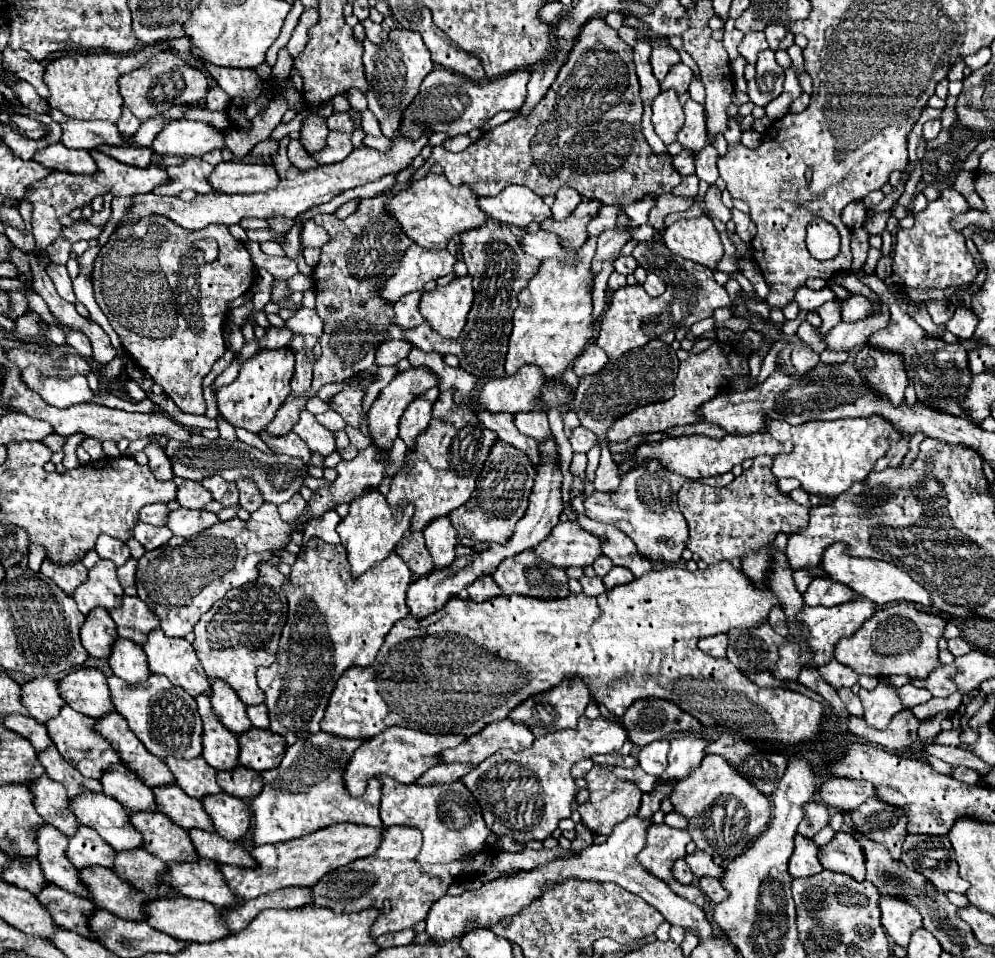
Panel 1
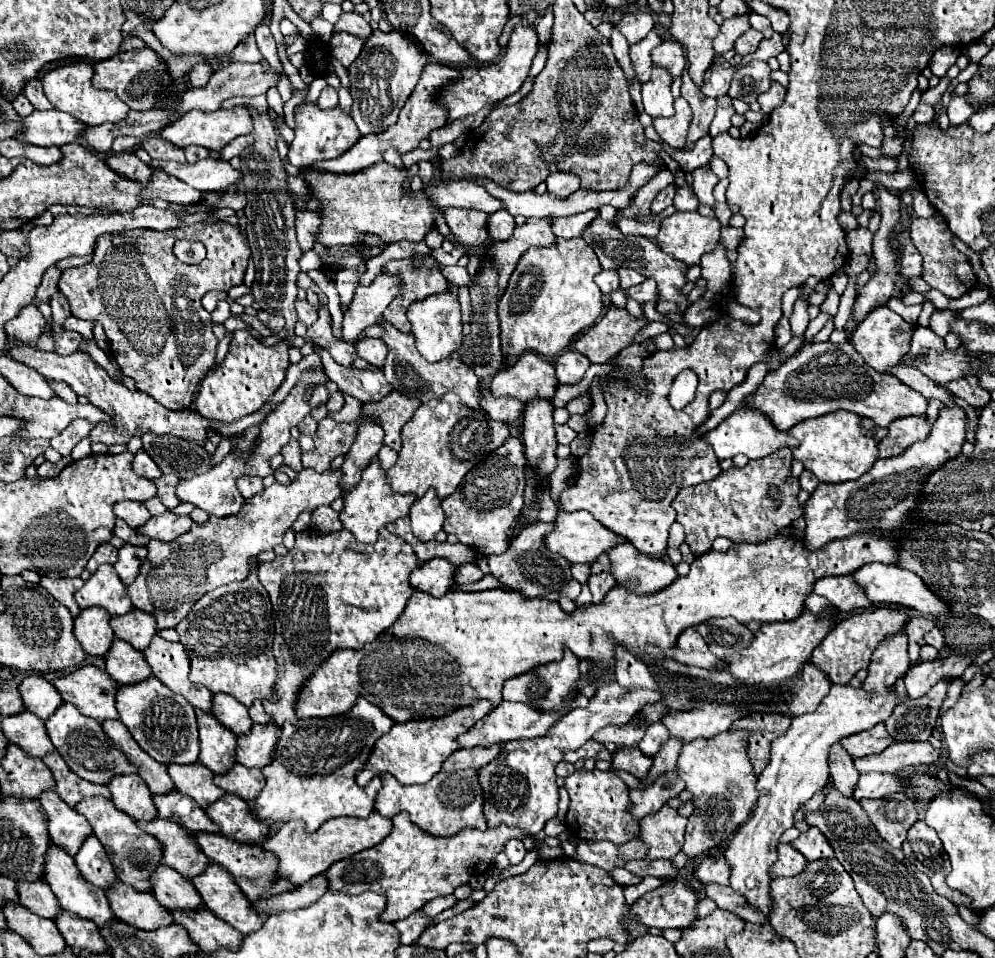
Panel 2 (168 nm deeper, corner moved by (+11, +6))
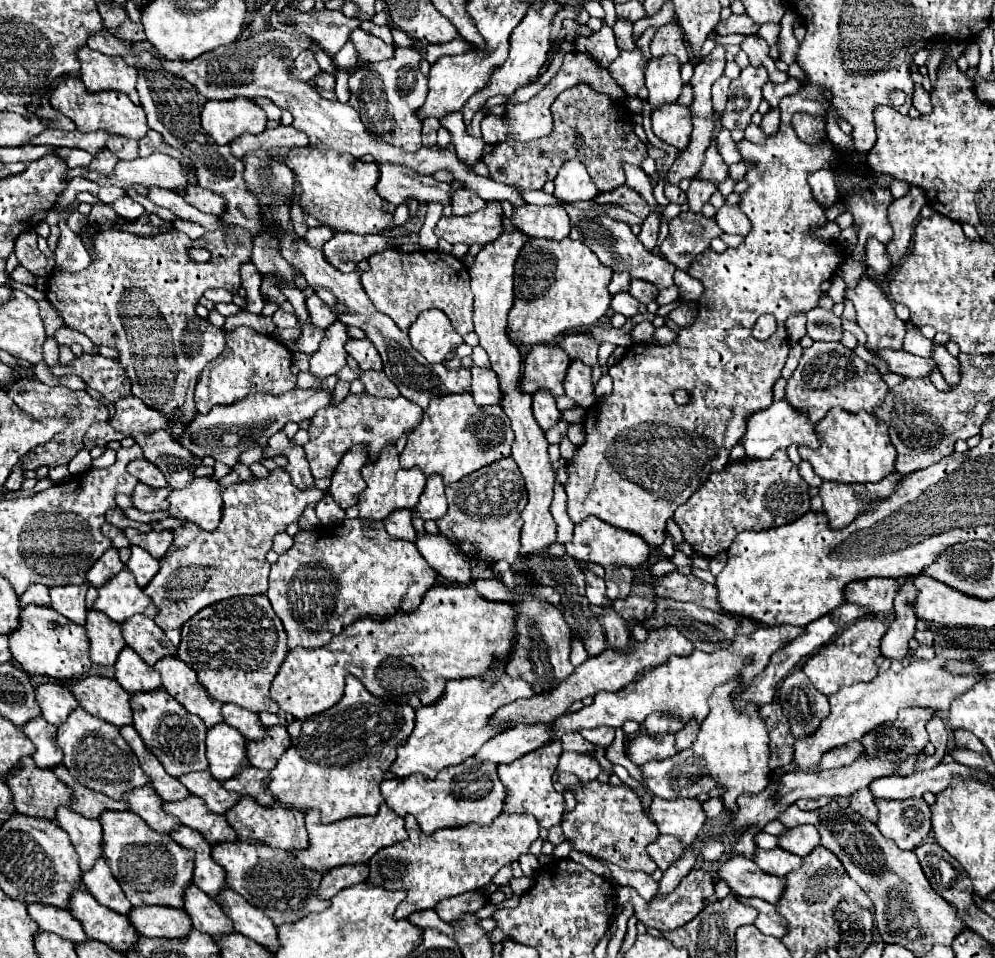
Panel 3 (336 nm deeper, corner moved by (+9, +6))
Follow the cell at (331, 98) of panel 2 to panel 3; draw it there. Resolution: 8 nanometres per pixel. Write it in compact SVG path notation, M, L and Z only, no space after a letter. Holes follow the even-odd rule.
M322 71L322 73L318 73L318 75L314 77L314 83L316 83L316 87L320 87L320 89L332 91L332 89L334 89L334 75Z

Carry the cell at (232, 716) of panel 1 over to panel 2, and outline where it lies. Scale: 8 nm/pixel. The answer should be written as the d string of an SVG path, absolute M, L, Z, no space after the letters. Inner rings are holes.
M214 693L212 699L212 711L210 711L226 729L230 729L236 735L244 735L252 727L252 719L248 715L248 709L236 701L232 695Z

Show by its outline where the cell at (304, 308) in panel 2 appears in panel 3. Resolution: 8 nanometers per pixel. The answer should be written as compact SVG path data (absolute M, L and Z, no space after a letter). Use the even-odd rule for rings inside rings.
M310 295L306 299L306 305L308 305L308 311L310 311L310 319L316 327L322 327L322 329L328 329L336 319L334 319L334 313L330 311L330 307L326 307L326 303L322 303L322 299L318 299L318 295Z

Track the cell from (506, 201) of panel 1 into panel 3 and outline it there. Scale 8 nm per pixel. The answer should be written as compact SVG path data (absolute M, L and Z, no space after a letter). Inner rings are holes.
M380 163L380 179L376 183L376 193L392 203L400 205L408 197L414 197L418 201L440 201L442 205L450 203L450 183L436 183L434 177L418 175L416 171L410 171L410 167L398 167L392 163Z

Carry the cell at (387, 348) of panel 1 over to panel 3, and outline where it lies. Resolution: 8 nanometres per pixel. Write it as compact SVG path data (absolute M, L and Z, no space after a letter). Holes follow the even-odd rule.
M350 339L350 343L346 343L346 351L356 359L362 371L382 371L380 355L368 339Z

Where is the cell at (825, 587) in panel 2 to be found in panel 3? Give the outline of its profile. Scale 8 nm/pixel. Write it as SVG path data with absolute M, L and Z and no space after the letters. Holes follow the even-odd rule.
M864 579L846 587L844 595L848 603L870 607L874 613L886 613L892 609L892 601L904 579Z

